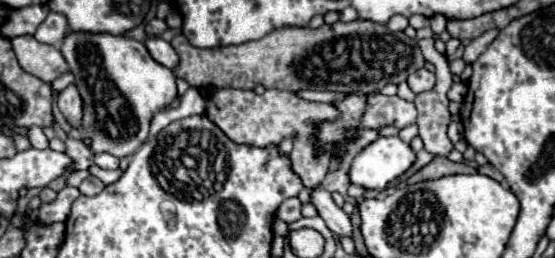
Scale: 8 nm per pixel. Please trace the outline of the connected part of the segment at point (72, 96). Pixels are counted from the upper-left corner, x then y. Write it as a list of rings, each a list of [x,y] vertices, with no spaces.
[[[75,84],[67,86],[63,92],[57,94],[57,104],[59,104],[59,110],[65,116],[65,120],[73,128],[81,128],[81,120],[83,120],[83,100],[81,100],[79,90],[77,90]]]

